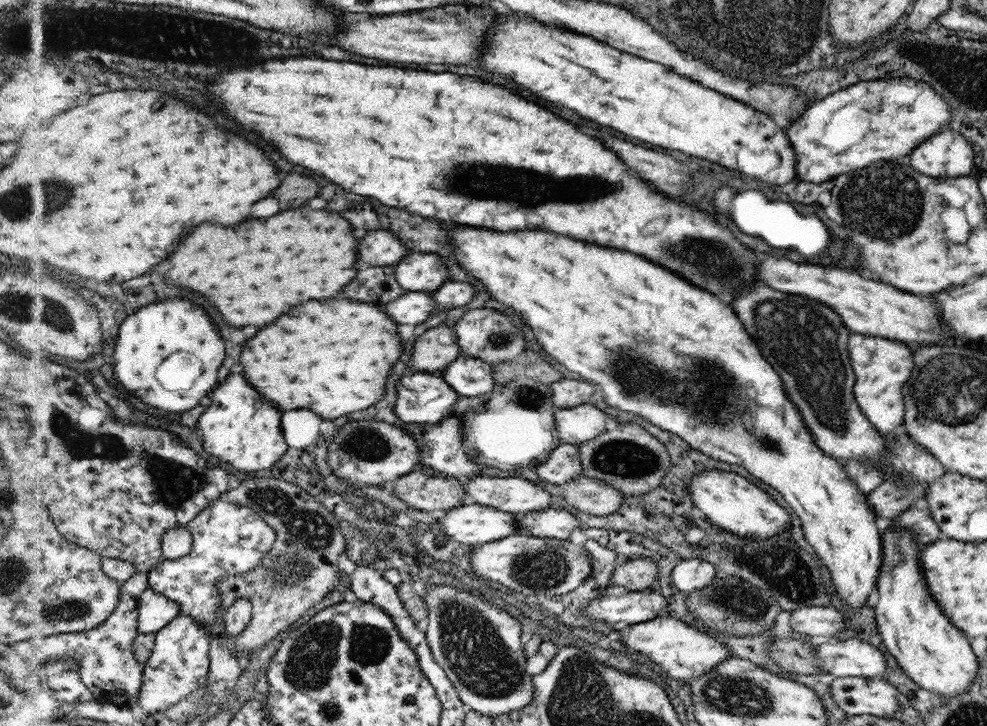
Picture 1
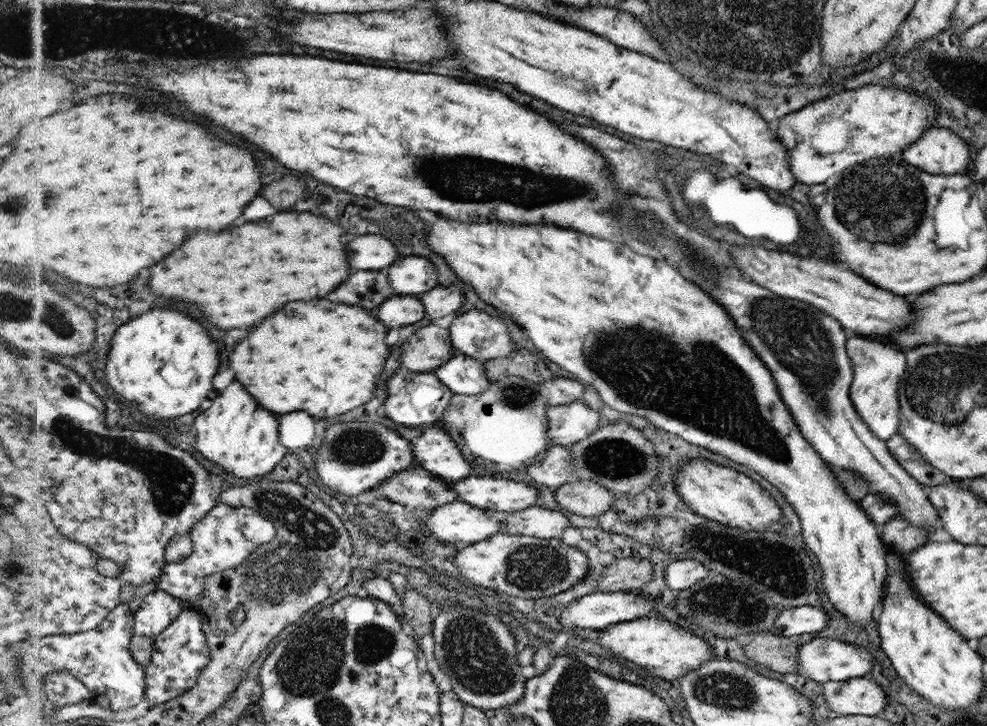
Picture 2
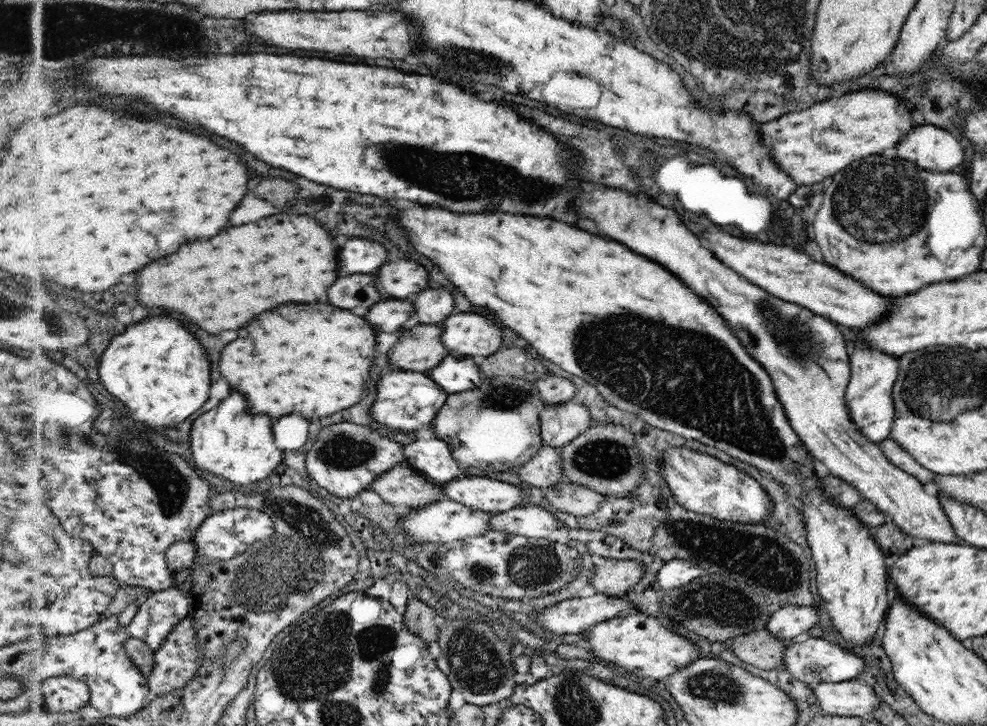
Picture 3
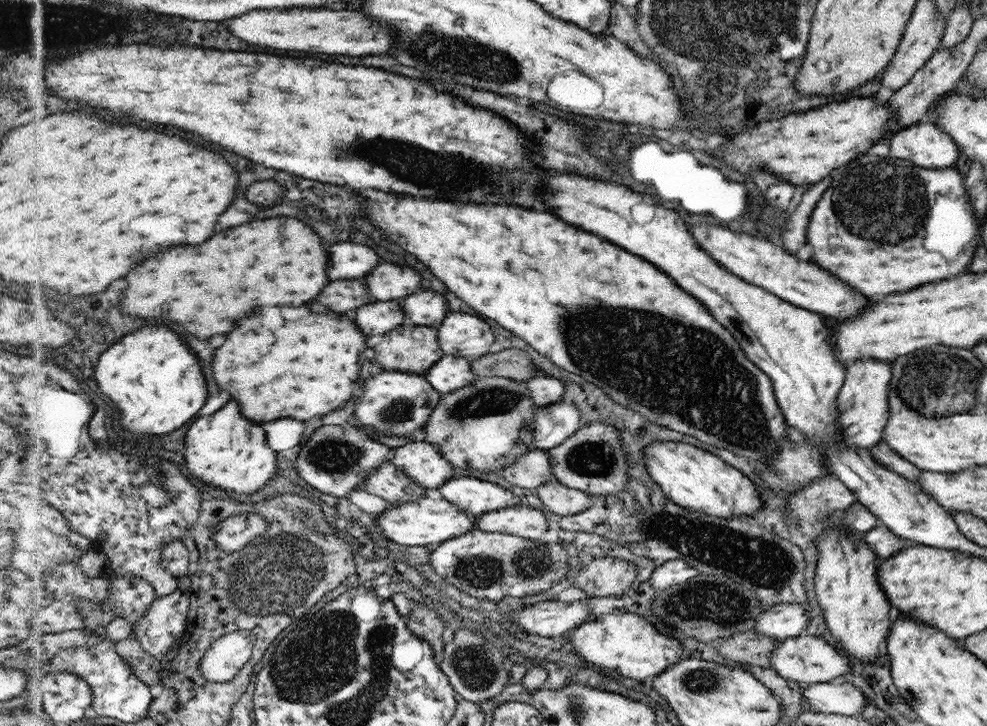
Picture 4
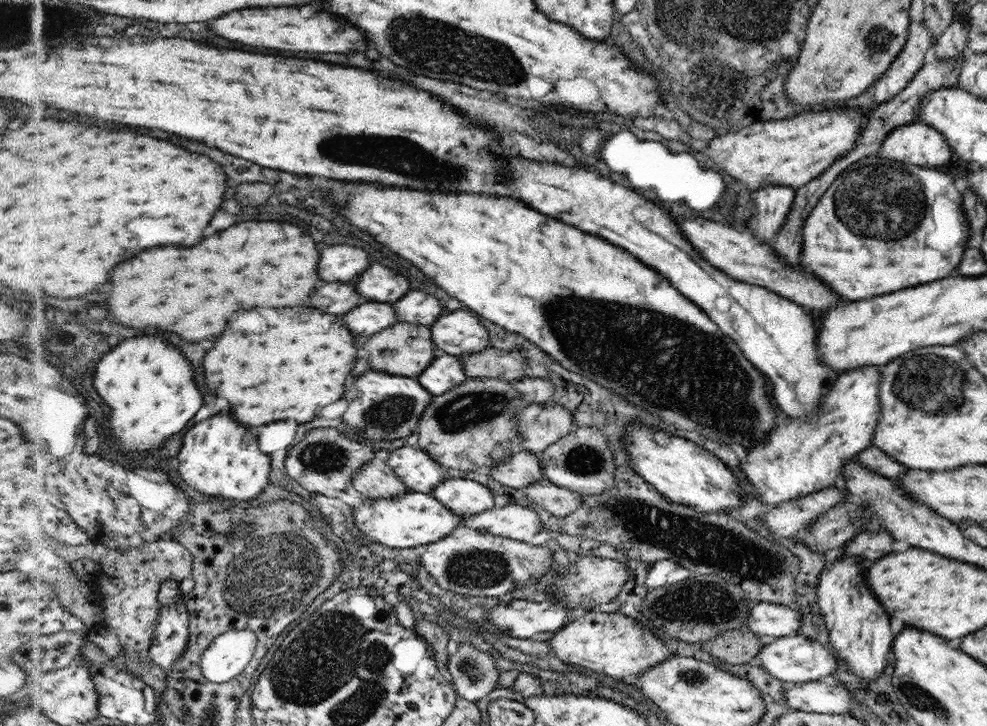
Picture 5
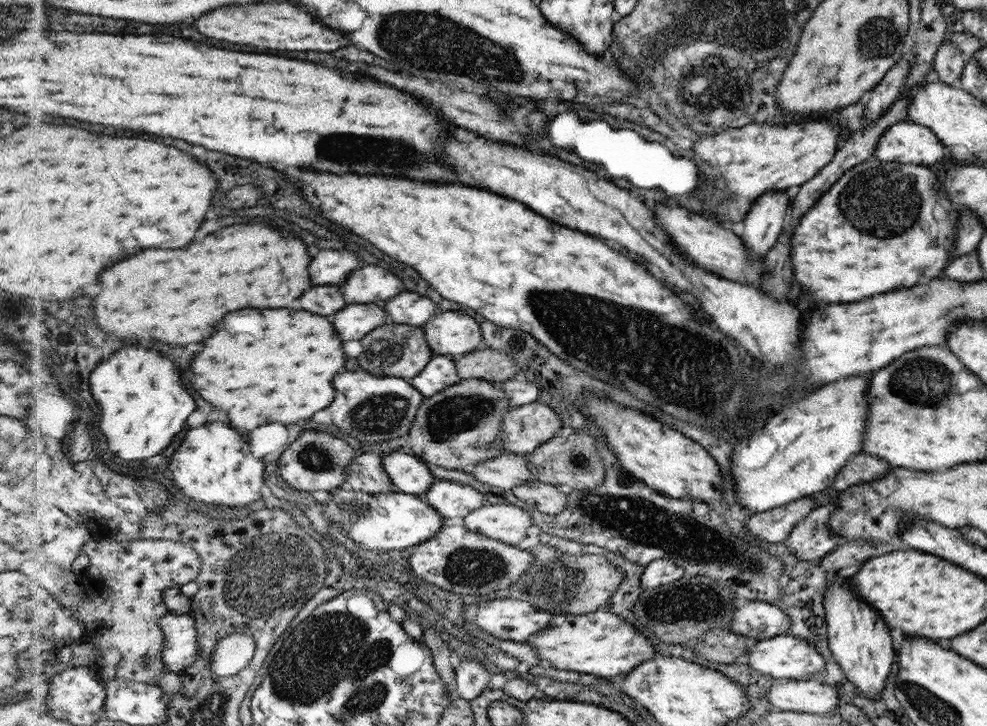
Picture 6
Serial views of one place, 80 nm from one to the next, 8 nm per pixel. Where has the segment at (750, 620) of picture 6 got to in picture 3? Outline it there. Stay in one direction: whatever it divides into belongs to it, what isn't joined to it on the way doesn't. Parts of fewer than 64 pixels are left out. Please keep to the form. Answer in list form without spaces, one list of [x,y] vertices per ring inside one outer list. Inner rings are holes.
[[[784,604],[768,618],[768,632],[779,639],[790,640],[809,632],[819,624],[819,614],[810,606]]]

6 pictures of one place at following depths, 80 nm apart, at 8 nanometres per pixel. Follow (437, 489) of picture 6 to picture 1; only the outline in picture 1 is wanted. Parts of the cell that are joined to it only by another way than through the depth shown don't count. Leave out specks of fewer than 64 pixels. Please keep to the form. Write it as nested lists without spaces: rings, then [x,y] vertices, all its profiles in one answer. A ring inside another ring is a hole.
[[[475,475],[465,480],[469,502],[519,514],[550,508],[550,494],[534,482],[519,478],[490,478]]]

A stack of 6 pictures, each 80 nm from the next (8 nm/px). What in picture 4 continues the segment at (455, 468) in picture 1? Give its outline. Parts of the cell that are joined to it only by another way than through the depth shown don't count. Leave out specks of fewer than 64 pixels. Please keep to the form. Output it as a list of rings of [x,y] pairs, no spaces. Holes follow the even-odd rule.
[[[413,441],[396,449],[390,464],[427,489],[438,489],[453,479],[454,467],[438,450],[436,443]]]

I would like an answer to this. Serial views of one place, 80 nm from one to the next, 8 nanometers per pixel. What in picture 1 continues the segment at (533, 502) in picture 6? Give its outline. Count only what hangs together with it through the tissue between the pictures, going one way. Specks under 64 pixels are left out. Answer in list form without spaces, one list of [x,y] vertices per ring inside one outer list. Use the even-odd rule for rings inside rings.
[[[586,476],[577,477],[564,485],[563,495],[570,507],[592,516],[610,516],[627,499],[610,484]]]

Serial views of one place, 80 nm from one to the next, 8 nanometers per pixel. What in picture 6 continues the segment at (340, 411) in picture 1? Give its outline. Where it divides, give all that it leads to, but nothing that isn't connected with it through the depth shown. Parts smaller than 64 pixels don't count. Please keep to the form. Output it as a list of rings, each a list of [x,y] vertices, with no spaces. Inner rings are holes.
[[[240,310],[228,314],[224,326],[208,340],[206,350],[198,356],[198,366],[192,370],[192,386],[202,392],[206,400],[216,404],[216,408],[226,410],[232,426],[236,428],[260,428],[270,422],[280,424],[300,423],[308,420],[314,412],[330,406],[334,402],[334,376],[346,364],[346,354],[342,350],[342,340],[336,334],[332,322],[324,316],[306,310]]]

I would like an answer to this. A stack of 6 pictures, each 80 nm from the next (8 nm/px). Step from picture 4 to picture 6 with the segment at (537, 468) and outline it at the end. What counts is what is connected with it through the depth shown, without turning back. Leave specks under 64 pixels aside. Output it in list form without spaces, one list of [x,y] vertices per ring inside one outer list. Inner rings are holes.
[[[506,452],[476,465],[470,474],[484,484],[505,490],[512,490],[533,480],[527,456]]]

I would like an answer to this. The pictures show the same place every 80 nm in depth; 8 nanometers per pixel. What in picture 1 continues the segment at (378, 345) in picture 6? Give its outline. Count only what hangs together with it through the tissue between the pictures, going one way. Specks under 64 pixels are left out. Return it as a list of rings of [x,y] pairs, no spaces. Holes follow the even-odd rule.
[[[441,324],[429,328],[414,344],[410,358],[412,370],[424,373],[442,373],[462,353],[454,330]]]

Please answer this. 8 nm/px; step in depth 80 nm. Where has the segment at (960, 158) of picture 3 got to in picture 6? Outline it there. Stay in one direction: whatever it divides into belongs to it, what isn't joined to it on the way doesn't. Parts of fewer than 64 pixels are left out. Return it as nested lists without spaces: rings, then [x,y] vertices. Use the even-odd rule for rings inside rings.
[[[906,120],[882,133],[875,156],[884,162],[927,167],[942,160],[944,145],[930,127]]]

